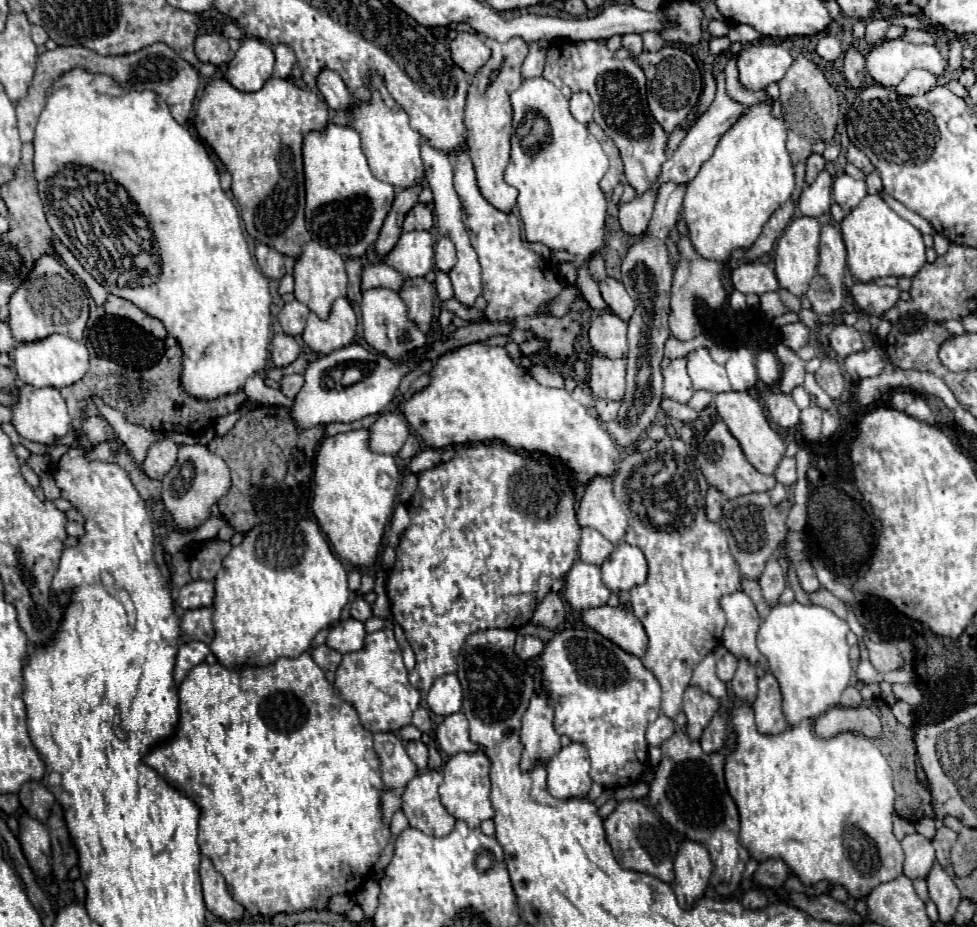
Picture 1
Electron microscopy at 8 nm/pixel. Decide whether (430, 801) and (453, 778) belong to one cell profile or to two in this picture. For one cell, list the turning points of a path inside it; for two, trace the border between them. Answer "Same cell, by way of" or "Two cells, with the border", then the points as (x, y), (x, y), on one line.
Two cells, with the border (440, 770), (443, 782), (439, 787), (439, 795), (444, 808), (457, 821)

